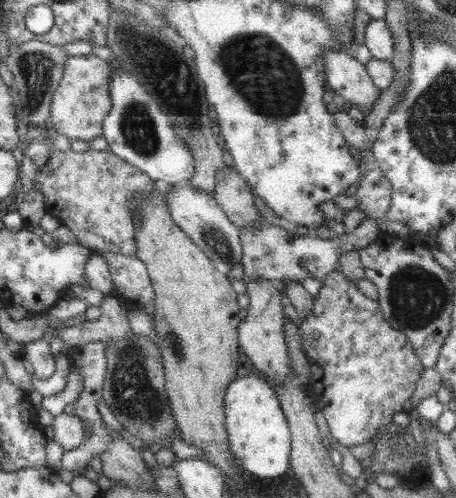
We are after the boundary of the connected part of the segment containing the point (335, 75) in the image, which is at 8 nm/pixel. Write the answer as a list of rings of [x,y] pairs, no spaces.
[[[326,50],[322,56],[322,65],[327,85],[344,100],[349,101],[351,105],[355,105],[359,111],[363,112],[363,115],[368,115],[381,90],[378,90],[374,85],[363,65],[341,50]]]

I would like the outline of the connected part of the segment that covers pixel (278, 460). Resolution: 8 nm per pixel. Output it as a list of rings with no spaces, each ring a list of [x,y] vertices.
[[[237,377],[228,386],[224,399],[224,429],[235,462],[259,478],[275,478],[287,470],[290,453],[290,432],[279,401],[264,378]]]

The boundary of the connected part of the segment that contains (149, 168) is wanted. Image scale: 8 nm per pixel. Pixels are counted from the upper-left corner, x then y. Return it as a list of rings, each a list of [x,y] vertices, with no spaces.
[[[114,65],[110,84],[113,109],[104,121],[103,138],[113,154],[133,163],[144,171],[153,181],[162,180],[170,185],[187,180],[191,184],[196,174],[196,162],[188,146],[177,136],[175,128],[169,122],[159,103],[140,83],[140,79],[129,76]]]

